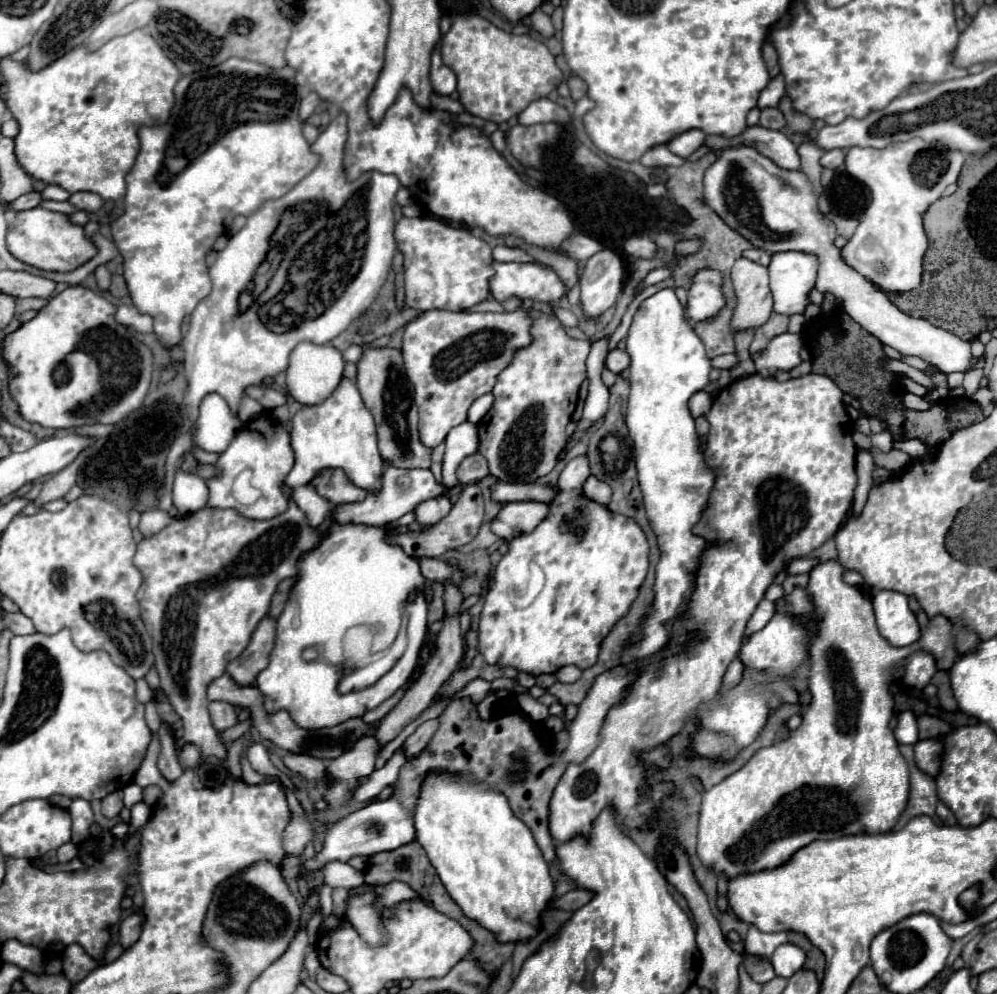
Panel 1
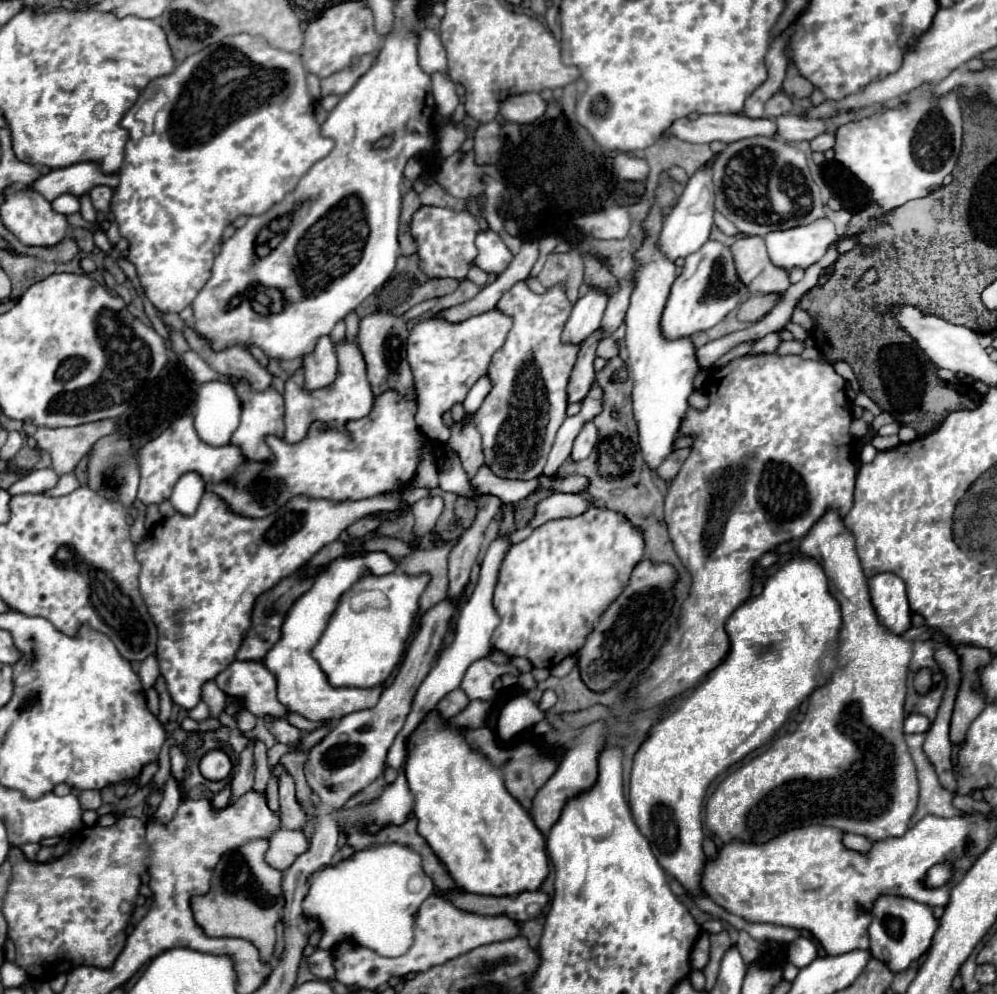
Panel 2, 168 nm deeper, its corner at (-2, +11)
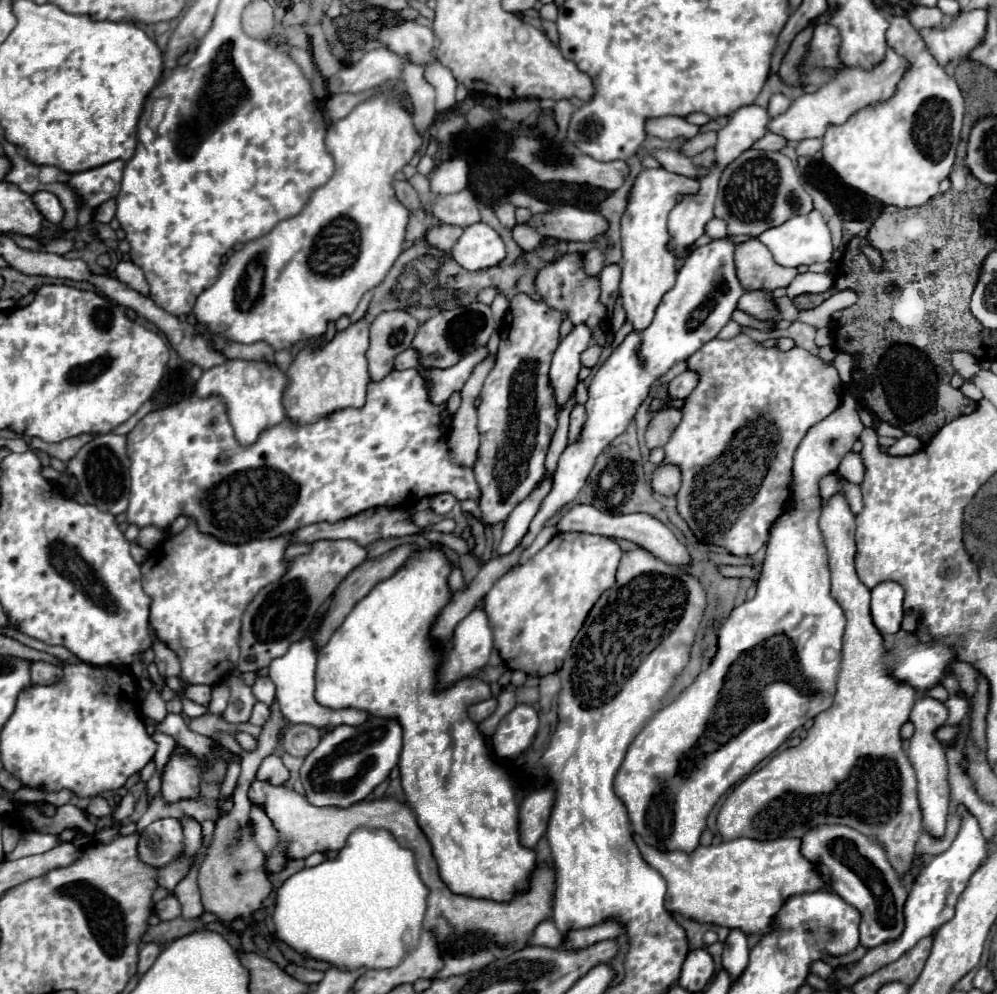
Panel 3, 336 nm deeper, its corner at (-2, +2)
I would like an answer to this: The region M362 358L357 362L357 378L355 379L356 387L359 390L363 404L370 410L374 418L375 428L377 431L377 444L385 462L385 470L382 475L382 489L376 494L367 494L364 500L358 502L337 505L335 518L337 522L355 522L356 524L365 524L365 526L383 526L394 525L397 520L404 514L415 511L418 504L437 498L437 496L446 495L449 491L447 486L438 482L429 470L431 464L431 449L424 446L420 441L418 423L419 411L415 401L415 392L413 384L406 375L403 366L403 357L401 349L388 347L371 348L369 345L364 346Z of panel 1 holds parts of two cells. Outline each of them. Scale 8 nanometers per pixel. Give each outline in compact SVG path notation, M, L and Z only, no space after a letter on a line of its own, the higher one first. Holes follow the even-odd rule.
M369 345L364 346L362 358L357 362L357 378L355 379L356 387L359 390L363 404L370 410L374 418L375 428L377 431L377 444L382 455L385 465L391 465L398 468L422 470L429 469L431 464L431 449L424 446L420 441L418 423L419 411L415 401L415 392L413 384L406 375L403 366L403 357L401 349L388 347L371 348Z
M385 465L380 492L372 495L367 494L364 500L358 502L337 505L335 518L340 523L355 522L356 524L365 524L365 526L392 526L404 514L415 511L418 504L430 500L430 498L446 495L448 491L447 486L436 480L432 470L404 469Z

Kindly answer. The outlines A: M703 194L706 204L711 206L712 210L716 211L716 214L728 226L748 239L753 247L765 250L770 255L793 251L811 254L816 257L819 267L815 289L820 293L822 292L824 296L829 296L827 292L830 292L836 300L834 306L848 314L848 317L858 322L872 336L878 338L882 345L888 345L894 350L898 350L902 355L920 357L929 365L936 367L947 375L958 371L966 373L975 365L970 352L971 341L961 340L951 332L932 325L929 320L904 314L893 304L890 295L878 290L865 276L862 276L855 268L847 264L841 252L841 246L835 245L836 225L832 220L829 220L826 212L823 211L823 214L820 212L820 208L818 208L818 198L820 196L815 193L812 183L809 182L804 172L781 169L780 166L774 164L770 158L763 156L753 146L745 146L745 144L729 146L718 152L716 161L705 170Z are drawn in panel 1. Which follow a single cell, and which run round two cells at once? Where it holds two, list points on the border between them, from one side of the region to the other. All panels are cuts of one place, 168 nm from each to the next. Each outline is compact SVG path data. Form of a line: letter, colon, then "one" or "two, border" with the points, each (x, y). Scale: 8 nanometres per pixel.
A: one

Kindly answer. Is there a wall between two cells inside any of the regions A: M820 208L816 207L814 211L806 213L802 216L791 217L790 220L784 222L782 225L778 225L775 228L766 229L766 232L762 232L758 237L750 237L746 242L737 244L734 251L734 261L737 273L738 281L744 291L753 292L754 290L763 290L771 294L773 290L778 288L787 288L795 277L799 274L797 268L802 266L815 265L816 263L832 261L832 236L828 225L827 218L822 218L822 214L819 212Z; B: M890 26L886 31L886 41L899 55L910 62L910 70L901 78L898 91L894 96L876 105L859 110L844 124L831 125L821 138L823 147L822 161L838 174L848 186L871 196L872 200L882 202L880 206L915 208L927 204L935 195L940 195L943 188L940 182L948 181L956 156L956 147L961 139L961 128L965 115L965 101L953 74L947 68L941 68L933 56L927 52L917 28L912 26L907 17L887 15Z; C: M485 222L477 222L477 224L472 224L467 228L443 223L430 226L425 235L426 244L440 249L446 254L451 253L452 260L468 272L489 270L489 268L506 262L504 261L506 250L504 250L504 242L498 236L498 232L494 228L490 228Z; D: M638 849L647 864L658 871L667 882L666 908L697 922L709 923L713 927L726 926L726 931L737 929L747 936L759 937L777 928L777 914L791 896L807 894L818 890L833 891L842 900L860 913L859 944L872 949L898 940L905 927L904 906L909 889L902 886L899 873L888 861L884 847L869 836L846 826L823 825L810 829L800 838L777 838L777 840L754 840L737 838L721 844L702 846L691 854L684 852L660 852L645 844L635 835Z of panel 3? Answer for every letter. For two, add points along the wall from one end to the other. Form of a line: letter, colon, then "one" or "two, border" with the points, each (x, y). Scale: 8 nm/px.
A: two, border (757, 239), (766, 246), (777, 263), (786, 267), (796, 268)
B: one
C: two, border (464, 228), (455, 242), (451, 253)
D: two, border (802, 839), (800, 852), (814, 865), (815, 872), (831, 890)

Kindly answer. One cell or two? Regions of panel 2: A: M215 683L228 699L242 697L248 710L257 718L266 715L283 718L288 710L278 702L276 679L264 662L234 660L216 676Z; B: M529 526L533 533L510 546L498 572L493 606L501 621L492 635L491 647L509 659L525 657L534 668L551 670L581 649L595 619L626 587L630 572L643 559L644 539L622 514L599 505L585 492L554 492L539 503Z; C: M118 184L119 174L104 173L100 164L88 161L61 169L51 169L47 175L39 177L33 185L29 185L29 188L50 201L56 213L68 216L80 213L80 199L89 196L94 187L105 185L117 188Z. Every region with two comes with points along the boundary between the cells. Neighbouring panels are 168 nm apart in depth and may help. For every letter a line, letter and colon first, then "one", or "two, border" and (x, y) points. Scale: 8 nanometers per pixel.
A: one
B: two, border (599, 505), (593, 505), (587, 511), (577, 516), (555, 518), (533, 528)
C: two, border (79, 199), (73, 194), (64, 193), (57, 196), (51, 202)

